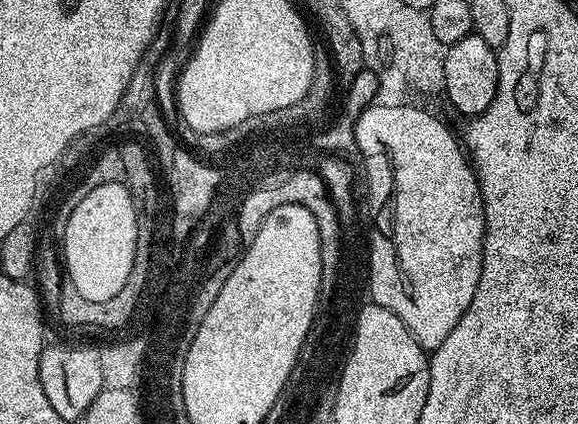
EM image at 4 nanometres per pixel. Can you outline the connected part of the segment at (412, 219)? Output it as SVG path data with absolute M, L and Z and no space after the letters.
M413 106L413 171L399 171L399 181L395 181L397 182L397 247L401 250L401 264L405 266L405 276L392 281L373 281L367 287L372 302L378 303L383 309L391 309L391 313L395 313L395 317L399 317L399 321L407 325L415 341L419 341L419 345L429 353L439 345L443 345L447 333L451 333L451 329L459 325L459 317L467 313L467 305L471 305L471 297L475 297L475 289L479 285L481 258L485 248L485 203L481 199L481 186L477 183L477 174L473 172L472 162L467 158L458 136L456 139L449 132L448 125L440 123L435 115L432 110Z

